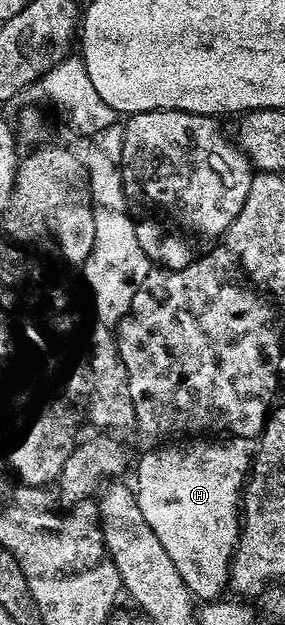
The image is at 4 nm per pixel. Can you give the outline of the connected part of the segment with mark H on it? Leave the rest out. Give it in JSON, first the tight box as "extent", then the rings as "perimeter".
{"extent":[136,435,256,601],"perimeter":[[[239,435],[233,437],[194,437],[189,441],[174,441],[171,447],[146,451],[138,459],[138,487],[136,494],[144,521],[152,525],[152,533],[160,537],[160,545],[172,557],[176,573],[184,577],[190,594],[198,601],[214,601],[230,581],[230,565],[234,548],[238,546],[240,530],[240,500],[244,484],[254,462],[256,443]]]}

